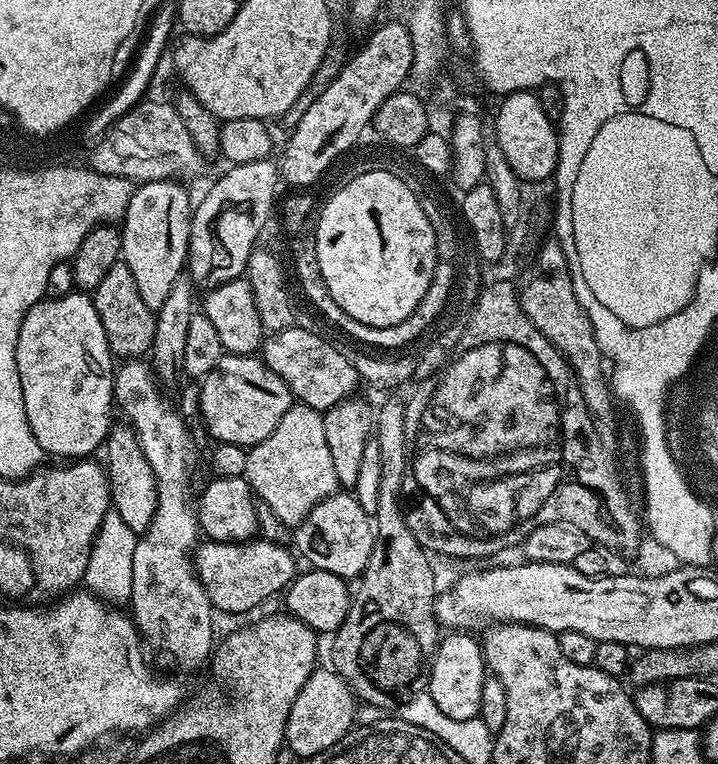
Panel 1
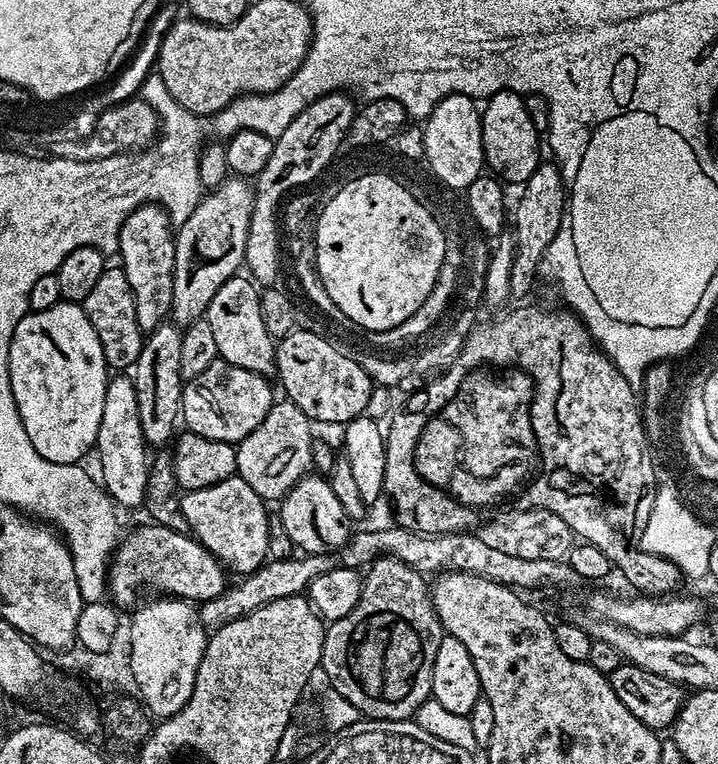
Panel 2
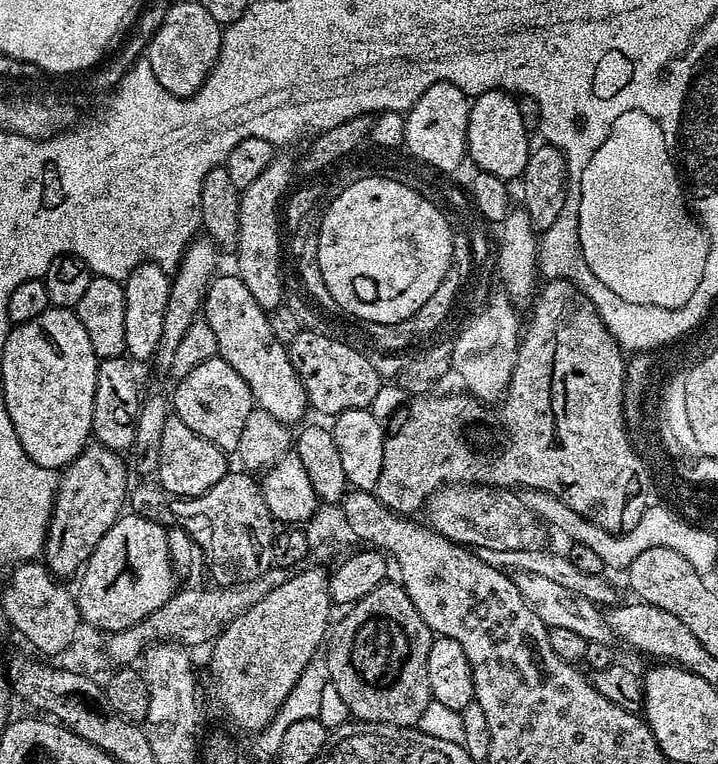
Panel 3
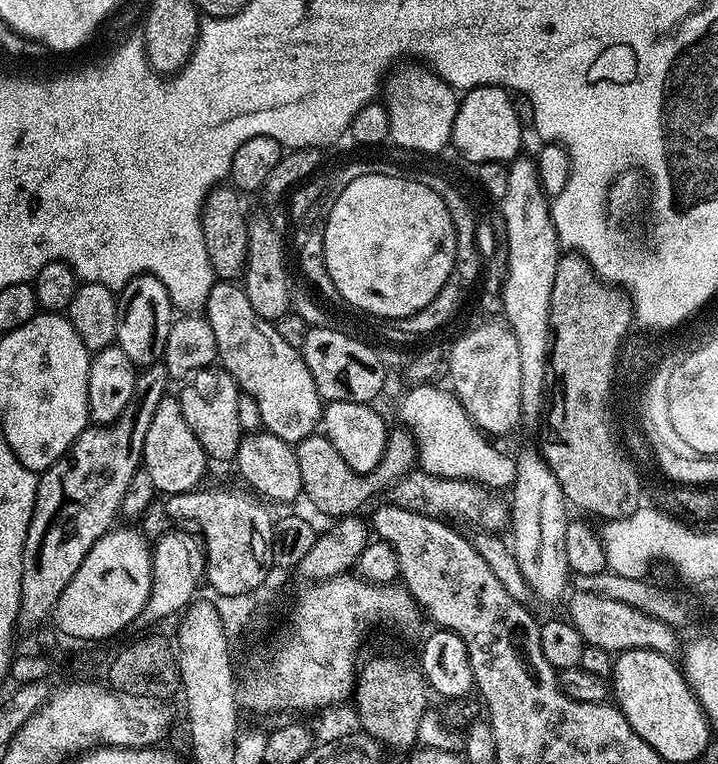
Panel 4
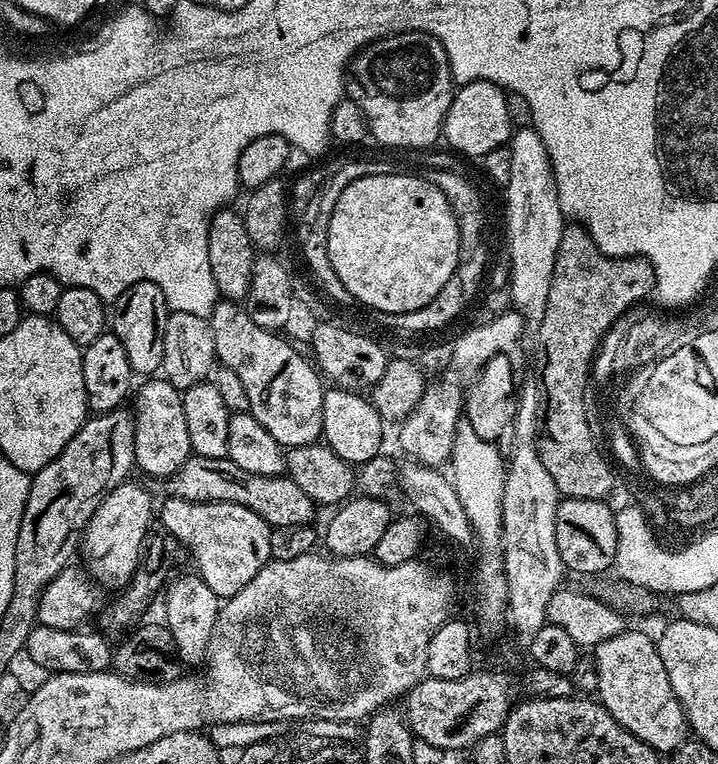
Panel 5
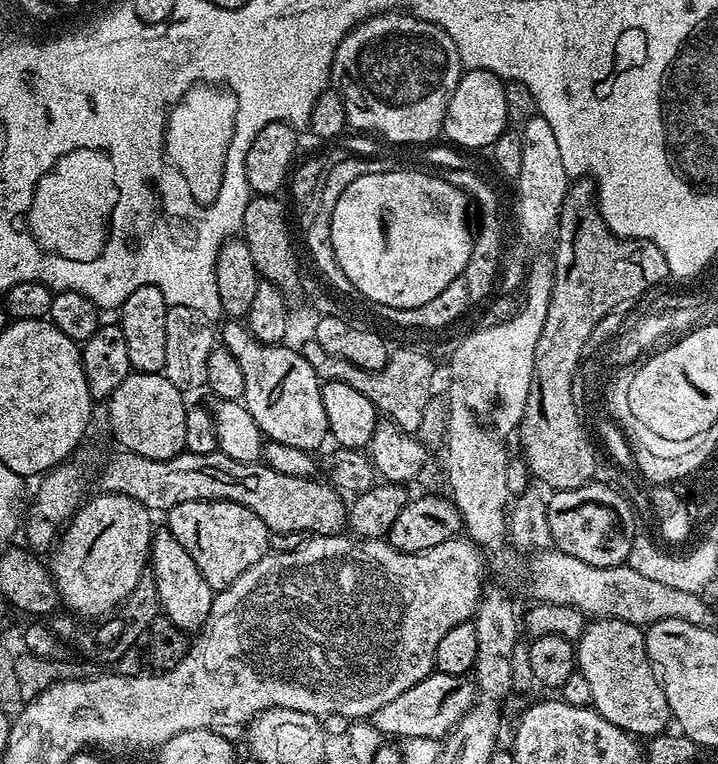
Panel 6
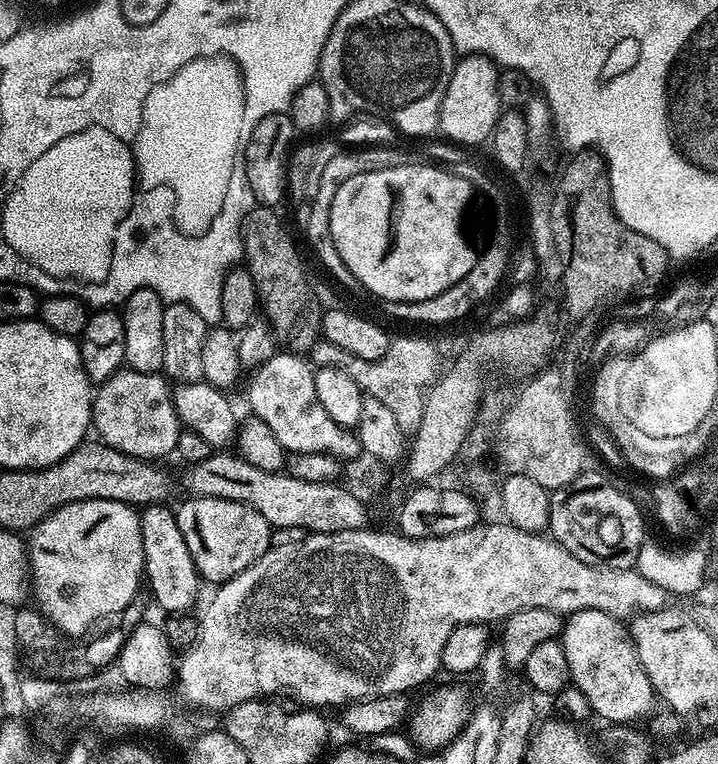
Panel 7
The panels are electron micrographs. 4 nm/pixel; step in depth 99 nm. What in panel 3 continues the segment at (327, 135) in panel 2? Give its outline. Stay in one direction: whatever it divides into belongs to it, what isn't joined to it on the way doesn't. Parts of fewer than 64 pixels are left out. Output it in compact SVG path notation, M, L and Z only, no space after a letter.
M277 154L261 177L240 192L240 234L234 249L235 271L240 280L246 282L246 290L254 294L254 302L266 310L279 308L286 300L284 272L280 269L280 220L282 224L282 201L293 187L292 170L294 174L294 160Z

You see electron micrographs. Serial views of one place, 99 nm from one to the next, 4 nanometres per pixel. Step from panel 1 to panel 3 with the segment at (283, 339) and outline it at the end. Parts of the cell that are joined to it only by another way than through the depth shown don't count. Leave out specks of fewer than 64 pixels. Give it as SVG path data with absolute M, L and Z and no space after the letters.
M302 330L290 344L290 355L297 372L304 379L309 405L325 412L328 418L335 418L338 413L355 408L371 409L382 385L382 377L373 364L373 357L363 356L359 347L343 342L332 336L323 336L320 332Z

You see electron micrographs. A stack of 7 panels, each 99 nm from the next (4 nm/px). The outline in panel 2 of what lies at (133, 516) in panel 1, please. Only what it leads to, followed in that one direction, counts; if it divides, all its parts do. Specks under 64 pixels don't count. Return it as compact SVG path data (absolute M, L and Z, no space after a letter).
M116 374L108 381L106 399L102 405L102 422L98 426L94 452L95 455L100 455L99 479L104 491L121 509L139 509L144 503L144 492L147 490L150 447L143 438L138 394L135 392L135 382L131 375Z

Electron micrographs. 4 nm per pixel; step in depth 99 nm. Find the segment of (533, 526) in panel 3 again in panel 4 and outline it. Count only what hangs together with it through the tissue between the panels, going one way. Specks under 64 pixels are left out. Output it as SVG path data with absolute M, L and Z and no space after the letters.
M413 469L402 481L388 492L389 501L402 509L422 513L424 516L458 519L470 522L471 527L493 534L505 531L511 521L509 503L496 496L483 485L467 479L444 479L434 477L421 469Z

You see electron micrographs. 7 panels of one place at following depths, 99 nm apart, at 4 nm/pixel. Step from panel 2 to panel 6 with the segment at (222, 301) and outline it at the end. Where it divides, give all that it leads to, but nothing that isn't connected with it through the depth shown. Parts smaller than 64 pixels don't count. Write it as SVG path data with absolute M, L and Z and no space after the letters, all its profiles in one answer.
M228 322L218 332L223 347L238 358L244 379L242 403L269 441L285 443L311 453L325 439L329 439L326 410L320 393L322 381L314 374L310 362L302 354L280 344L263 344L255 340L240 322Z

